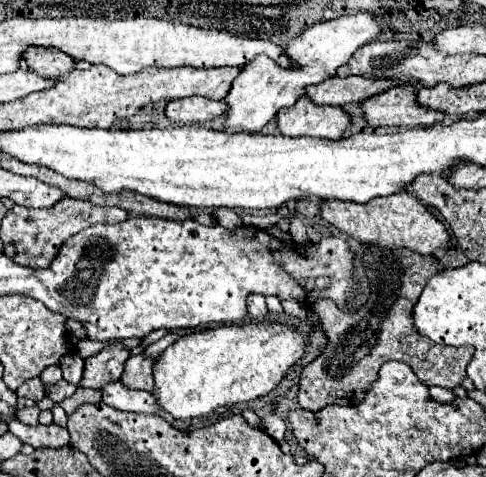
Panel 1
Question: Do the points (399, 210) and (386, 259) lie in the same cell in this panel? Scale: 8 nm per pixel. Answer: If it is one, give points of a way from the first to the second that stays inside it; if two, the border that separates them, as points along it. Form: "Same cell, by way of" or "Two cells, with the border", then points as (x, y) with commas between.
Two cells, with the border (365, 245), (377, 245), (381, 248), (386, 249), (408, 248), (409, 250), (412, 250), (413, 252), (416, 252), (417, 254), (423, 256), (436, 256)

